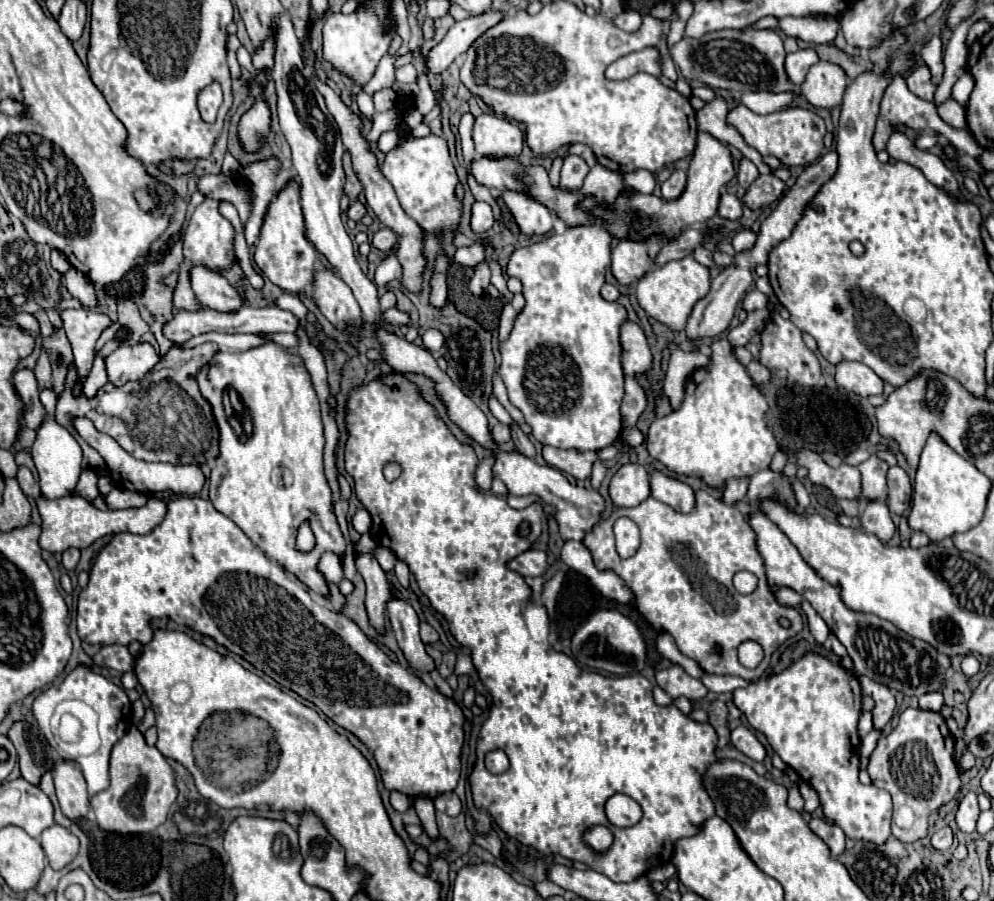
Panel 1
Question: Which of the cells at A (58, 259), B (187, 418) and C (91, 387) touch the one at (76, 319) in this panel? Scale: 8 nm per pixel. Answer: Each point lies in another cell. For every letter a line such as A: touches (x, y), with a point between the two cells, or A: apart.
A: apart
B: touches (75, 382)
C: touches (87, 375)

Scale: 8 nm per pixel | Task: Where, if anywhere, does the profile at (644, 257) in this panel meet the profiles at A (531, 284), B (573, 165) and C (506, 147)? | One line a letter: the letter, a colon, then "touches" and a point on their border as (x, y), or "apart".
A: touches (610, 254)
B: apart
C: apart

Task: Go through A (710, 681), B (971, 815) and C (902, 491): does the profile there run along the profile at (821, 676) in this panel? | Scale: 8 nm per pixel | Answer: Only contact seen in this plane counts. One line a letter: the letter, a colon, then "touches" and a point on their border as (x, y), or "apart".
A: touches (740, 687)
B: apart
C: apart

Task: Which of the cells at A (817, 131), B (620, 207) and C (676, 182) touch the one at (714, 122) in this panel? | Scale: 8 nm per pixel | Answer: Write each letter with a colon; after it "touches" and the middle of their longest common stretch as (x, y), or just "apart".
A: touches (741, 134)
B: touches (713, 136)
C: apart

